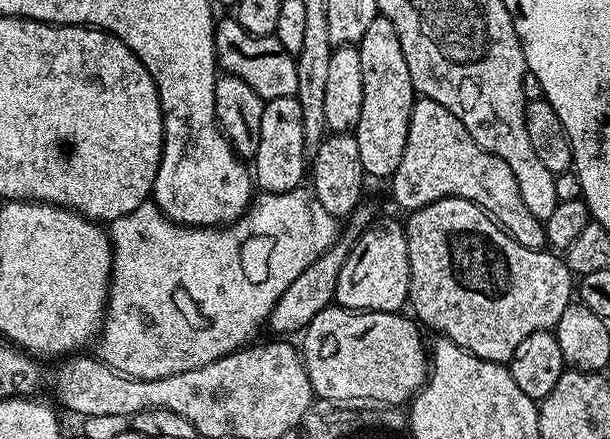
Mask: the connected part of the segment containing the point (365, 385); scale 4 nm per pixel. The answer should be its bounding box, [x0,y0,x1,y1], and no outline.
[299,306,431,406]

